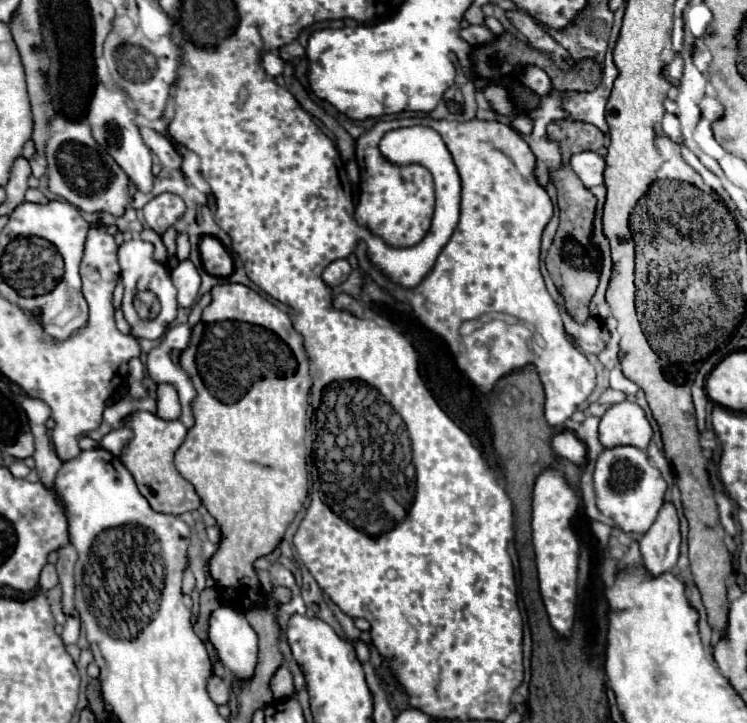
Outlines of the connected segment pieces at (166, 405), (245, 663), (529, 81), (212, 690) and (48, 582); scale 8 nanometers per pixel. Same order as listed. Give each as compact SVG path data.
M158 394L158 412L156 414L164 420L178 418L180 416L178 394Z
M220 606L210 614L208 638L222 664L242 680L252 678L258 662L258 634L244 614L232 606Z
M530 66L530 68L526 68L526 70L522 70L520 74L518 74L518 78L520 78L520 82L522 84L526 84L528 88L532 88L536 94L548 94L550 90L552 90L552 84L550 84L550 78L548 78L548 74L544 72L544 70L540 70L540 68L536 68L536 66Z
M212 676L212 678L208 680L208 694L210 694L210 698L212 698L214 704L218 704L218 706L220 706L220 704L228 704L230 688L224 684L224 680Z
M46 564L46 566L42 568L42 572L40 572L40 586L42 586L42 590L50 590L50 588L54 588L56 584L58 584L56 568L54 568L54 564Z

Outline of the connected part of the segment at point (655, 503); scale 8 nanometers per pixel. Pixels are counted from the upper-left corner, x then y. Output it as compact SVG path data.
M616 446L610 450L602 450L596 472L594 472L594 490L596 504L600 512L616 522L616 526L624 532L644 534L656 520L658 510L664 504L666 482L660 476L658 468L650 466L646 454L634 446Z

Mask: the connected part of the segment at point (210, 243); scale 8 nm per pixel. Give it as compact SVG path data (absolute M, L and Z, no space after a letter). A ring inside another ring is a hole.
M214 236L202 238L200 256L202 256L202 264L206 264L206 268L212 276L228 278L234 271L234 262L230 253Z

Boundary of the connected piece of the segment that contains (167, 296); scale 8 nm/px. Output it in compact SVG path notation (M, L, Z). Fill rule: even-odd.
M132 238L128 242L118 247L118 264L121 268L122 284L124 284L124 298L122 298L122 312L124 312L124 318L128 320L128 324L132 326L132 336L140 336L140 338L162 338L162 334L168 330L168 326L172 324L172 320L176 318L176 310L178 310L178 304L176 304L176 288L171 280L170 272L164 264L156 262L152 253L154 252L154 246L148 244L148 242L142 242L138 238ZM140 290L150 290L158 296L160 304L162 304L162 310L160 314L154 318L154 320L142 320L138 316L138 312L134 310L132 306L132 298L136 292Z

